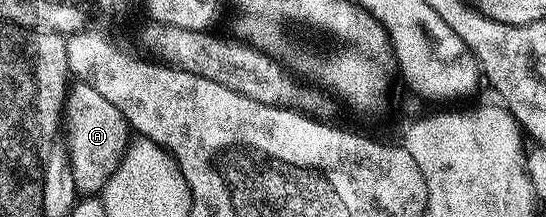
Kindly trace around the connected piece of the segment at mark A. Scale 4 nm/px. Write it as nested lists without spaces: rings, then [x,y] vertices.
[[[76,82],[69,91],[69,102],[65,107],[66,114],[71,114],[69,131],[71,137],[66,140],[71,152],[71,168],[76,192],[83,195],[94,195],[102,192],[104,185],[119,170],[133,135],[129,130],[126,117],[110,101],[105,101],[101,93],[89,83]]]

